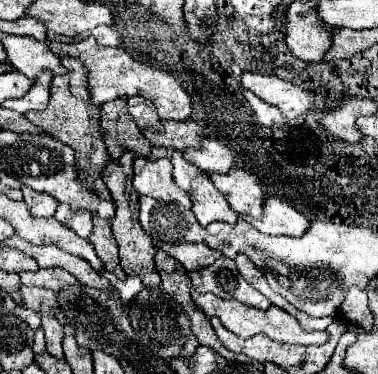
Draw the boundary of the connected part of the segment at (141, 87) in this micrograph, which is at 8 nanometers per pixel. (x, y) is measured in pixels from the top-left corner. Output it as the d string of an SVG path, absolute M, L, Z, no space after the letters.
M89 36L81 42L75 44L63 44L63 42L47 42L51 46L51 50L57 56L71 56L83 62L83 66L87 68L87 88L89 88L89 98L91 102L95 102L95 106L101 106L109 100L115 100L119 96L143 96L145 100L151 100L157 106L157 112L161 114L161 120L187 120L191 114L191 100L187 96L187 92L179 86L179 82L159 70L153 68L145 62L137 62L133 60L125 50L121 48L103 48L97 46L95 38Z

